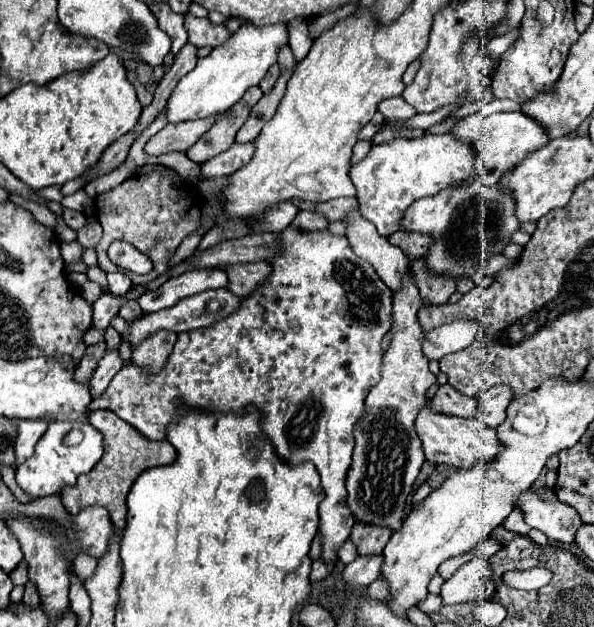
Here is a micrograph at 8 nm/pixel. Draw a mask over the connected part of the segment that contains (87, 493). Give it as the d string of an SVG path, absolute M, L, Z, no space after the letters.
M97 410L89 414L89 424L95 426L105 440L105 454L103 458L97 462L97 466L93 466L93 470L89 474L83 474L81 478L77 478L75 486L63 488L61 490L61 500L63 506L67 508L69 514L79 514L83 508L89 506L101 506L109 512L109 518L115 526L115 530L123 530L125 528L125 518L127 518L127 492L131 488L131 484L135 482L135 478L151 468L151 466L163 466L175 460L175 448L161 440L149 440L143 434L139 434L133 426L129 426L127 422L123 422L121 418L117 418L113 412L109 410Z

